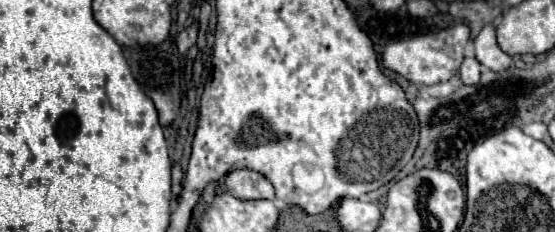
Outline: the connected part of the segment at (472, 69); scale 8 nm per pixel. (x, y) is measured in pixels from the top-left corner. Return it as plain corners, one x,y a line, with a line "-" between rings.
473,56
465,58
459,68
459,76
463,84
477,84
481,78
481,64

